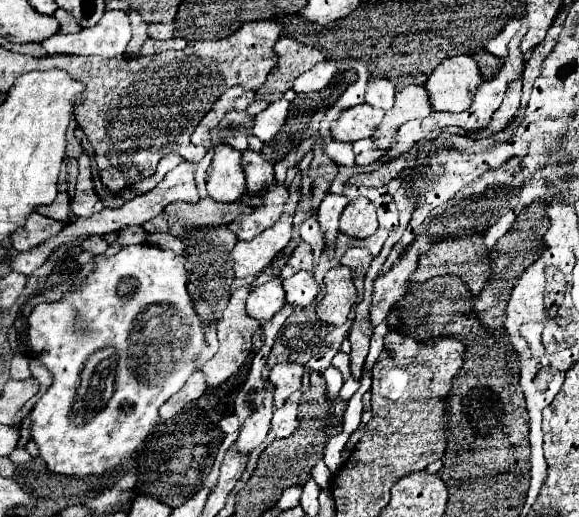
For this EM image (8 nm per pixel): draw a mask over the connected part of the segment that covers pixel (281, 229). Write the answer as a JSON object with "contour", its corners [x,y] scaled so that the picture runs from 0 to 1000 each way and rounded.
{"contour":[[[520,335],[506,346],[499,362],[499,385],[492,393],[492,408],[485,424],[461,447],[447,451],[437,466],[413,466],[402,482],[402,524],[406,540],[437,540],[444,536],[503,466],[503,447],[506,447],[506,416],[513,404],[513,393],[520,385]]]}

